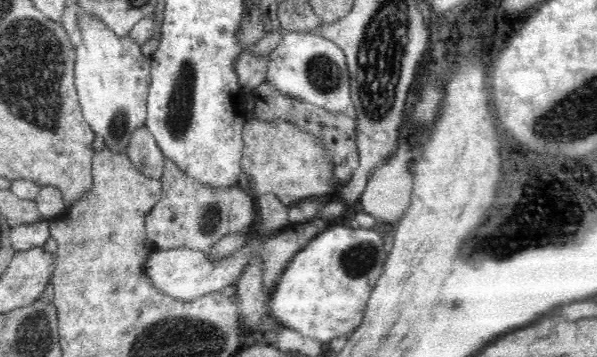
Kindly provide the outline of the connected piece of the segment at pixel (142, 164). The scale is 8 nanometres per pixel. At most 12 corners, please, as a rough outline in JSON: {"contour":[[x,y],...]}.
{"contour":[[145,125],[126,154],[139,172],[161,179],[165,157]]}

